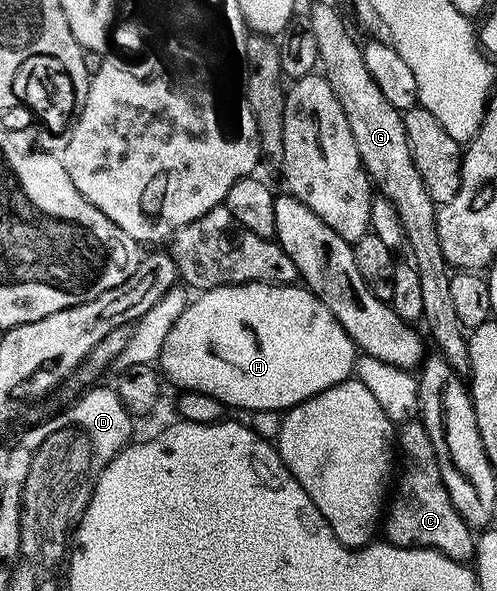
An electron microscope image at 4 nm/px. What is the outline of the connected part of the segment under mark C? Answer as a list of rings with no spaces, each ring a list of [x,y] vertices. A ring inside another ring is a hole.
[[[408,422],[399,429],[398,452],[402,463],[398,468],[394,495],[382,520],[383,535],[384,532],[388,535],[385,536],[387,543],[396,548],[431,548],[452,560],[475,561],[477,537],[458,514],[450,498],[450,490],[446,490],[446,482],[436,457],[436,441],[430,438],[424,423]]]

